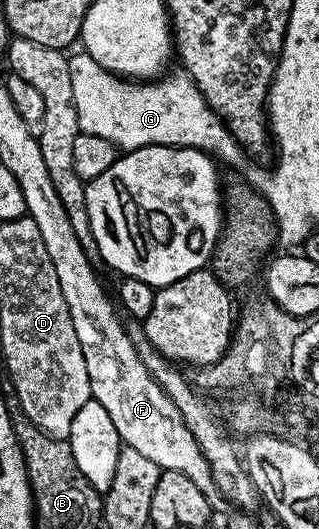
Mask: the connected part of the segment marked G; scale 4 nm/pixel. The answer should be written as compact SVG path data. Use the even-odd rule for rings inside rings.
M73 53L69 57L68 67L70 84L74 88L74 108L78 108L78 124L83 133L102 136L102 140L110 140L124 152L137 150L143 146L190 146L193 150L202 150L215 156L221 163L224 161L236 166L240 161L245 161L244 151L240 149L234 136L224 127L224 121L213 112L200 89L192 83L187 74L165 73L155 80L129 80L127 77L112 73L111 70L102 69L88 53L79 53L76 55Z

